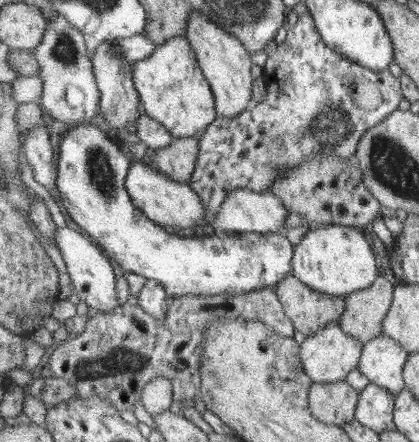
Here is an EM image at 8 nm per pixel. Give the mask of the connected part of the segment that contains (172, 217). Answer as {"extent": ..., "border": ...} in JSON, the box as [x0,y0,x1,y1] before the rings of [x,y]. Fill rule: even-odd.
{"extent":[125,161,215,232],"border":[[[134,161],[127,180],[125,180],[125,185],[127,185],[135,206],[159,225],[167,224],[167,226],[181,230],[190,228],[192,230],[200,229],[201,232],[212,231],[215,218],[210,218],[210,222],[205,221],[205,216],[207,216],[206,204],[203,203],[204,199],[191,187],[190,183],[179,183],[165,173],[151,168],[145,162]]]}

